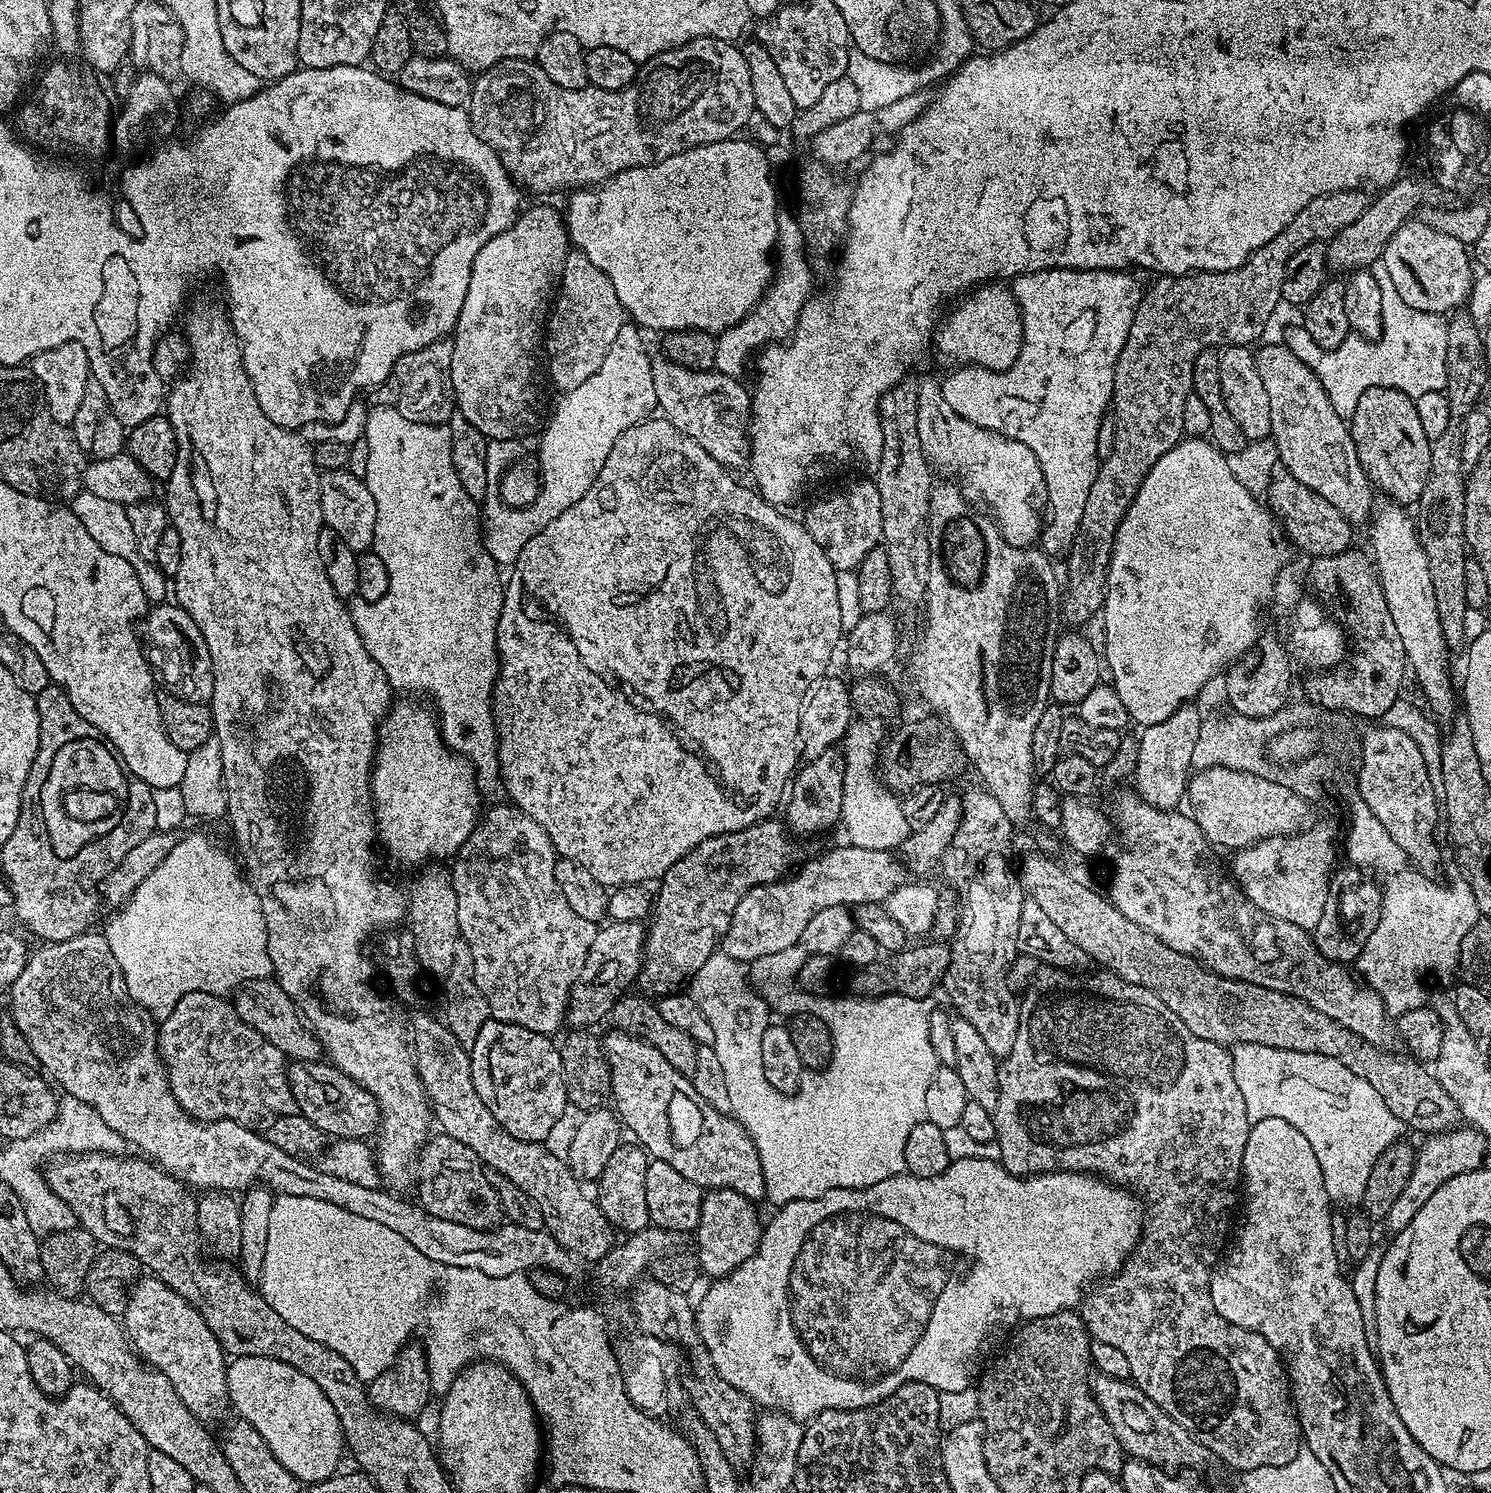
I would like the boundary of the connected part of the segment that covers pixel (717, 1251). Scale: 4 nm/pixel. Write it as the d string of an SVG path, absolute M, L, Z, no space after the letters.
M714 1188L704 1192L702 1218L694 1233L696 1239L695 1254L700 1259L700 1271L705 1277L719 1278L728 1276L746 1258L758 1250L762 1219L757 1205L750 1198L738 1194L738 1190Z

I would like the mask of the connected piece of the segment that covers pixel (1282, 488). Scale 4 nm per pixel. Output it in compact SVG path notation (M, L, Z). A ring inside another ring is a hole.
M1277 466L1273 470L1266 504L1277 521L1282 522L1285 537L1295 547L1297 544L1308 558L1345 552L1353 543L1353 525L1344 519L1342 513L1334 510L1334 506L1330 506L1330 502L1322 498L1322 494L1314 494L1310 486L1302 486L1302 482L1298 482L1298 478L1291 476L1282 466Z

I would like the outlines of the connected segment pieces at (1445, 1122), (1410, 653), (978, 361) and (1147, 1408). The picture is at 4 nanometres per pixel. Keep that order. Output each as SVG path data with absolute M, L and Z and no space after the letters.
M1040 852L1030 853L1021 864L1019 861L1018 875L1025 897L1038 902L1039 908L1052 919L1054 926L1058 926L1058 930L1062 930L1062 934L1066 934L1066 938L1070 938L1074 946L1082 946L1089 961L1097 960L1100 963L1097 965L1103 971L1111 972L1127 984L1142 986L1162 998L1162 1002L1166 1002L1166 1006L1170 1006L1170 1010L1174 1010L1174 1014L1182 1018L1190 1034L1198 1034L1198 1038L1206 1038L1206 1042L1225 1046L1261 1044L1274 1046L1278 1050L1309 1052L1334 1058L1342 1062L1346 1070L1358 1074L1358 1078L1366 1078L1366 1082L1370 1082L1370 1086L1374 1086L1374 1090L1382 1094L1382 1102L1390 1106L1390 1112L1400 1120L1401 1125L1405 1129L1413 1128L1414 1131L1420 1132L1419 1134L1447 1132L1449 1128L1455 1128L1461 1123L1462 1117L1458 1106L1454 1106L1454 1098L1450 1098L1450 1094L1446 1094L1446 1090L1442 1090L1442 1086L1436 1081L1435 1075L1429 1069L1427 1072L1424 1069L1427 1067L1413 1057L1407 1054L1399 1056L1396 1050L1379 1048L1358 1038L1358 1034L1346 1030L1346 1026L1334 1022L1334 1018L1322 1014L1322 1010L1314 1010L1314 1006L1310 1006L1310 1002L1302 1002L1302 998L1294 998L1285 992L1266 990L1266 986L1254 986L1250 982L1231 980L1214 974L1205 964L1199 964L1186 954L1178 954L1178 950L1172 950L1170 946L1166 946L1166 942L1154 938L1150 930L1142 930L1138 922L1130 922L1130 918L1126 918L1122 910L1115 908L1103 891L1095 892L1090 885L1083 884L1078 877L1071 876L1062 865L1055 864L1050 857L1043 856Z
M1388 498L1381 501L1381 504L1379 501L1375 505L1370 517L1372 529L1369 530L1368 536L1372 539L1372 563L1376 565L1382 594L1386 594L1386 606L1390 606L1390 618L1394 618L1398 638L1402 638L1402 650L1408 659L1411 675L1412 672L1416 675L1420 692L1432 707L1431 715L1437 721L1448 722L1457 711L1458 692L1457 689L1456 692L1452 689L1452 676L1448 673L1450 649L1443 640L1439 626L1433 579L1430 578L1426 552L1419 541L1415 519L1410 514L1408 517L1409 509Z
M989 282L967 293L951 308L952 313L943 317L934 333L934 344L946 359L953 360L953 365L1003 372L1015 362L1024 341L1024 319L1020 317L1020 307L1011 287Z
M1096 1372L1089 1375L1088 1387L1092 1389L1092 1397L1098 1402L1102 1414L1110 1422L1110 1430L1114 1430L1114 1438L1118 1438L1121 1448L1129 1457L1145 1460L1148 1464L1154 1464L1173 1474L1188 1470L1184 1468L1200 1468L1207 1460L1210 1460L1208 1448L1202 1446L1202 1442L1198 1442L1196 1437L1190 1434L1190 1430L1178 1426L1178 1422L1174 1422L1174 1418L1170 1418L1170 1414L1166 1414L1166 1410L1162 1410L1162 1406L1158 1406L1154 1398L1145 1394L1131 1379L1119 1380Z

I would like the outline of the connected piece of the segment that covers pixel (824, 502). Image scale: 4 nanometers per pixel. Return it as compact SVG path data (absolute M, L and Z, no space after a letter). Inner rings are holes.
M856 478L853 484L816 500L802 516L802 523L808 532L822 546L826 558L838 570L856 570L863 559L881 543L882 498L878 498L878 486L875 479Z

